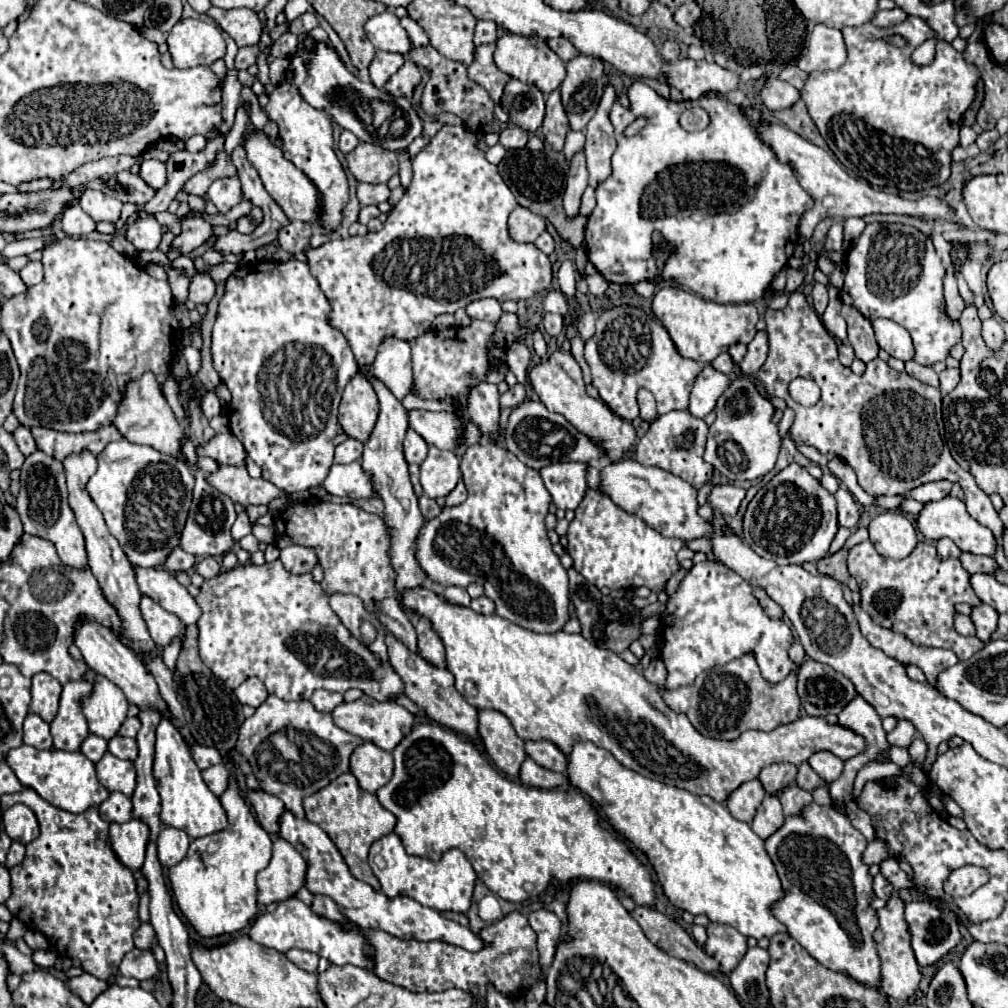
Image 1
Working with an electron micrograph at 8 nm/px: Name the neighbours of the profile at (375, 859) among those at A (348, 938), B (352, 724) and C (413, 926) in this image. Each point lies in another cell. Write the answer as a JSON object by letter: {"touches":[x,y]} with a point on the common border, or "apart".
{"A":"apart","B":"apart","C":{"touches":[412,899]}}

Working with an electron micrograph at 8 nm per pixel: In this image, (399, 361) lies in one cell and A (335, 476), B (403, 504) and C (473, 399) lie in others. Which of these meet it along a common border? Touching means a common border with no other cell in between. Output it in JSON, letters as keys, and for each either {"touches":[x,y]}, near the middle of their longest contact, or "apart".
{"A":"apart","B":{"touches":[384,383]},"C":"apart"}

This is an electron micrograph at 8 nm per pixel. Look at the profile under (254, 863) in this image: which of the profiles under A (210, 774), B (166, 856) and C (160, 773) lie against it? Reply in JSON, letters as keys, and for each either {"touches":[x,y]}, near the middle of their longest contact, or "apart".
{"A":{"touches":[227,779]},"B":{"touches":[182,859]},"C":{"touches":[221,829]}}

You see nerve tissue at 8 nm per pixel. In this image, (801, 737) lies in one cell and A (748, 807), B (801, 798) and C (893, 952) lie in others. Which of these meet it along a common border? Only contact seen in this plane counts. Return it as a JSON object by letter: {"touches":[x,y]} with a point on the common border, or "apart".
{"A":{"touches":[738,787]},"B":"apart","C":"apart"}

